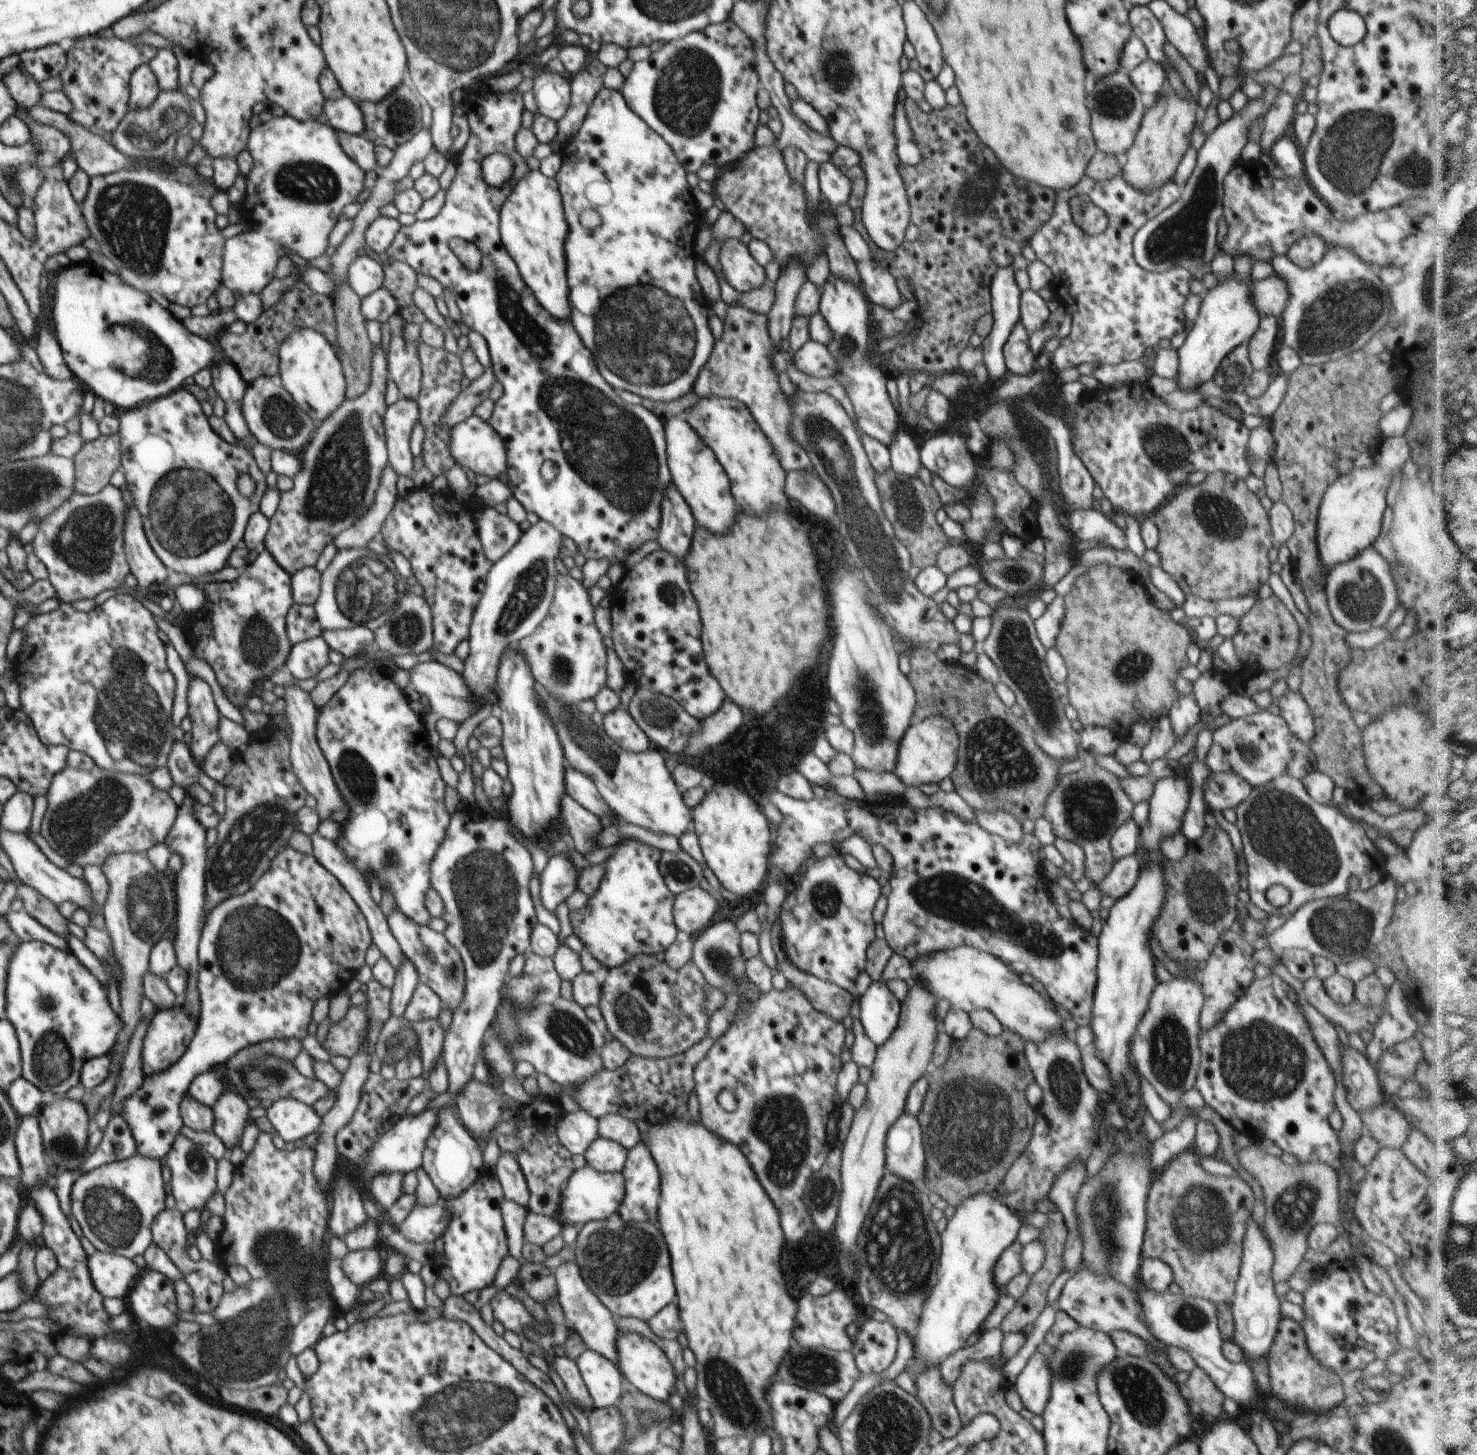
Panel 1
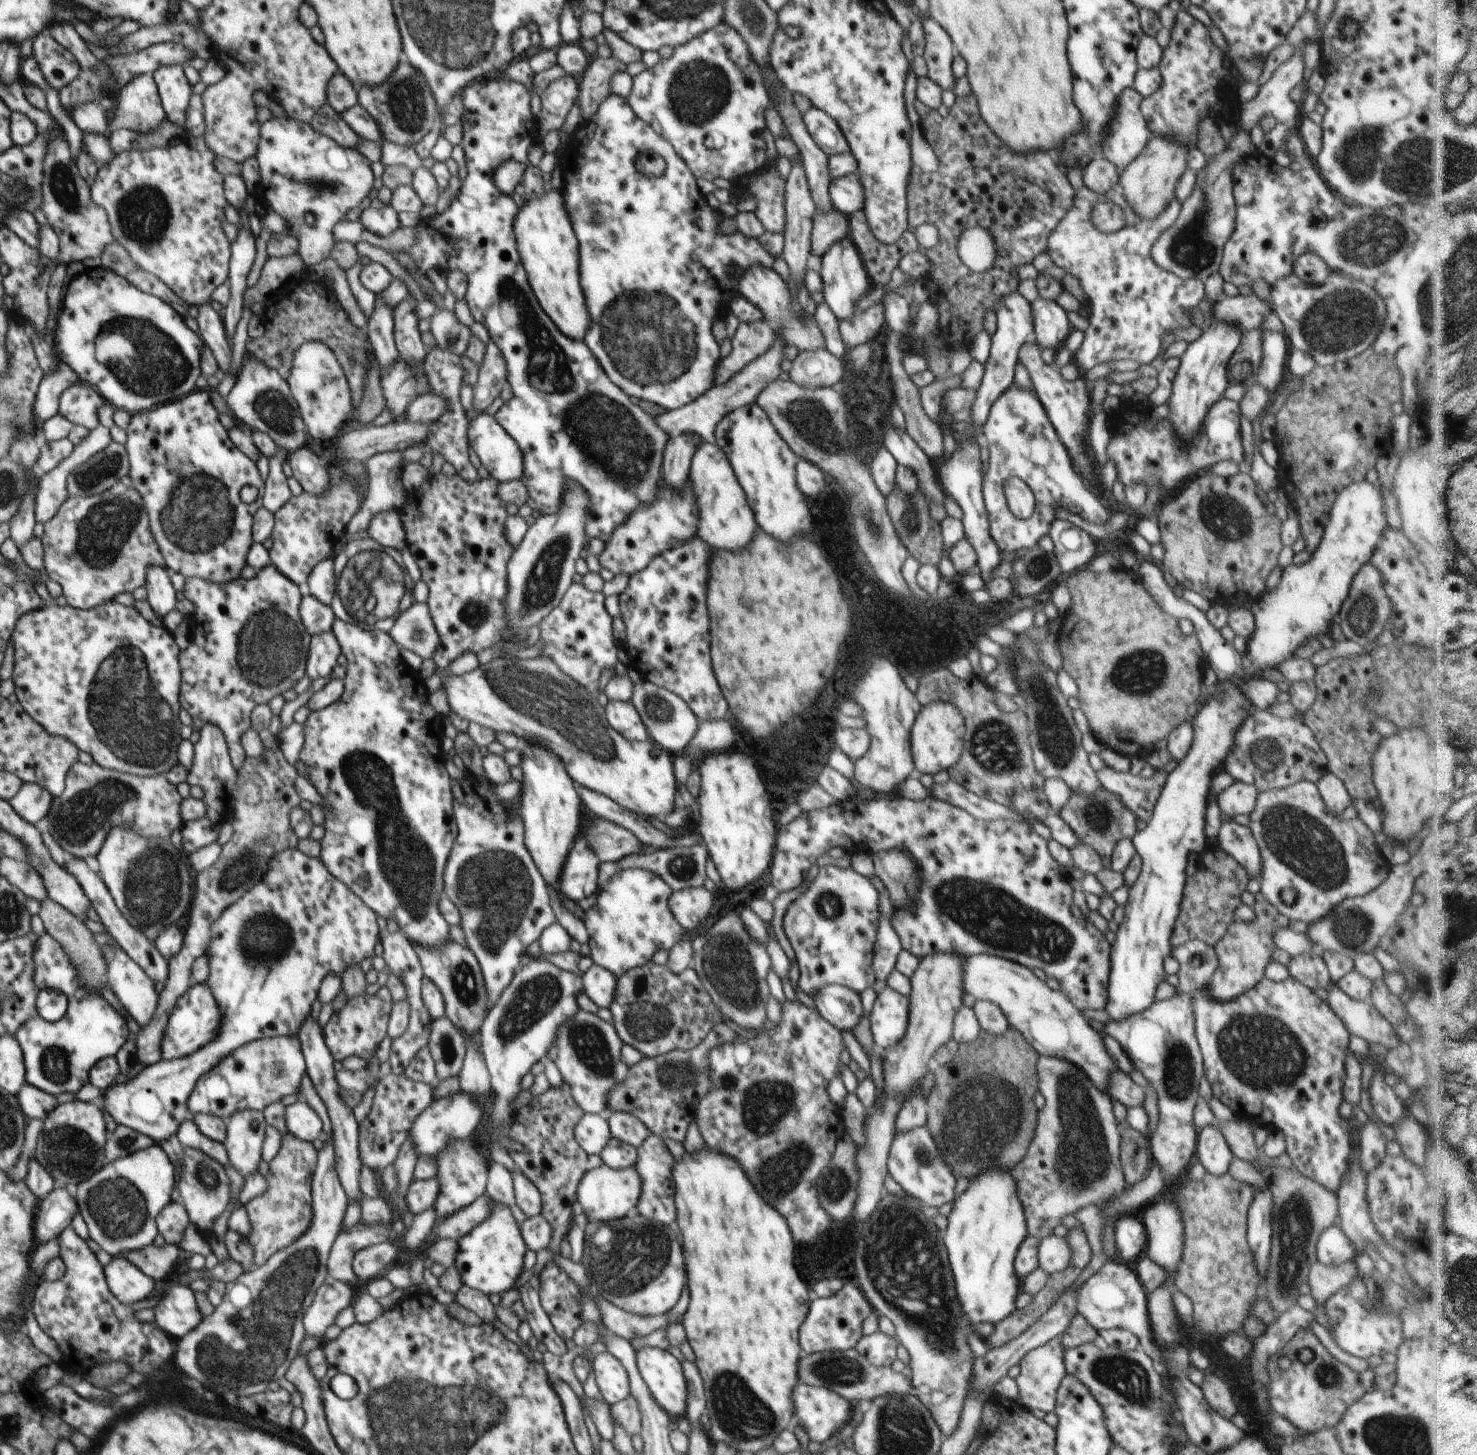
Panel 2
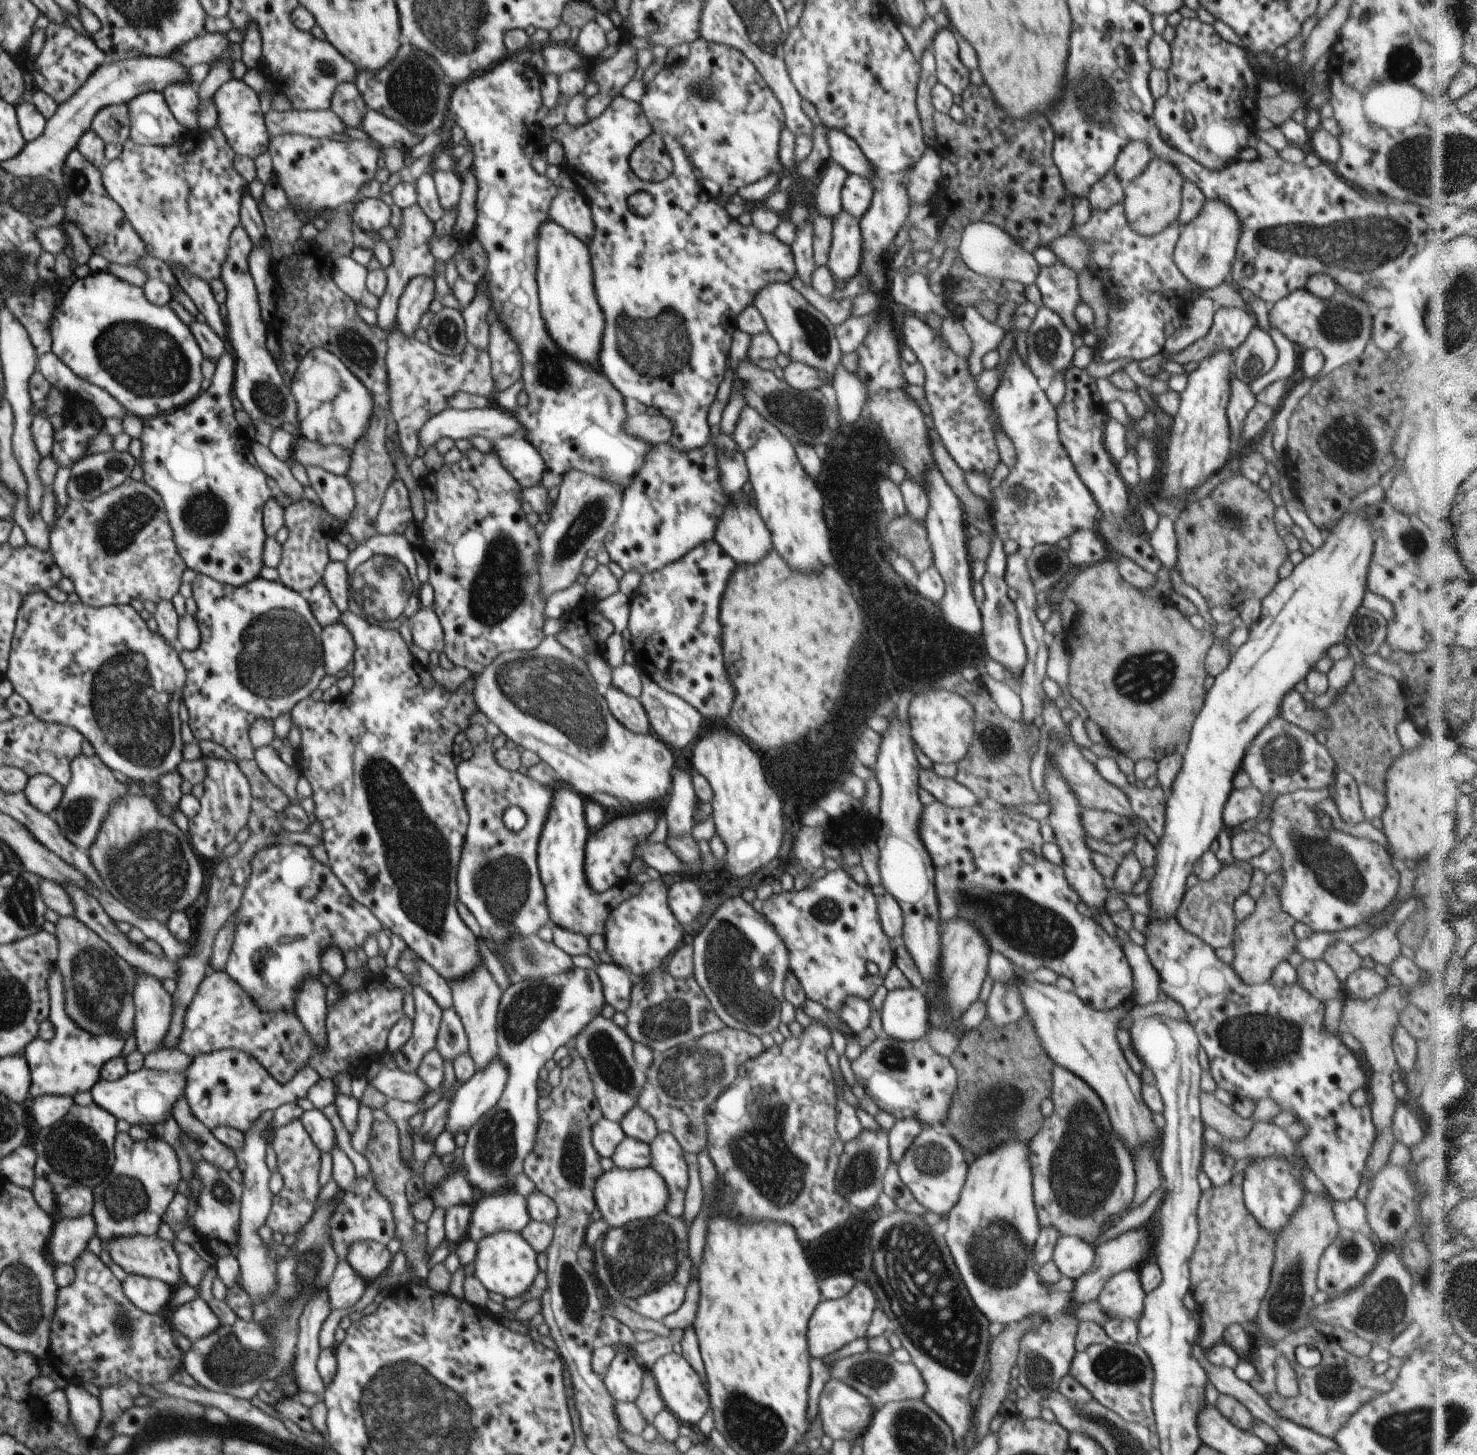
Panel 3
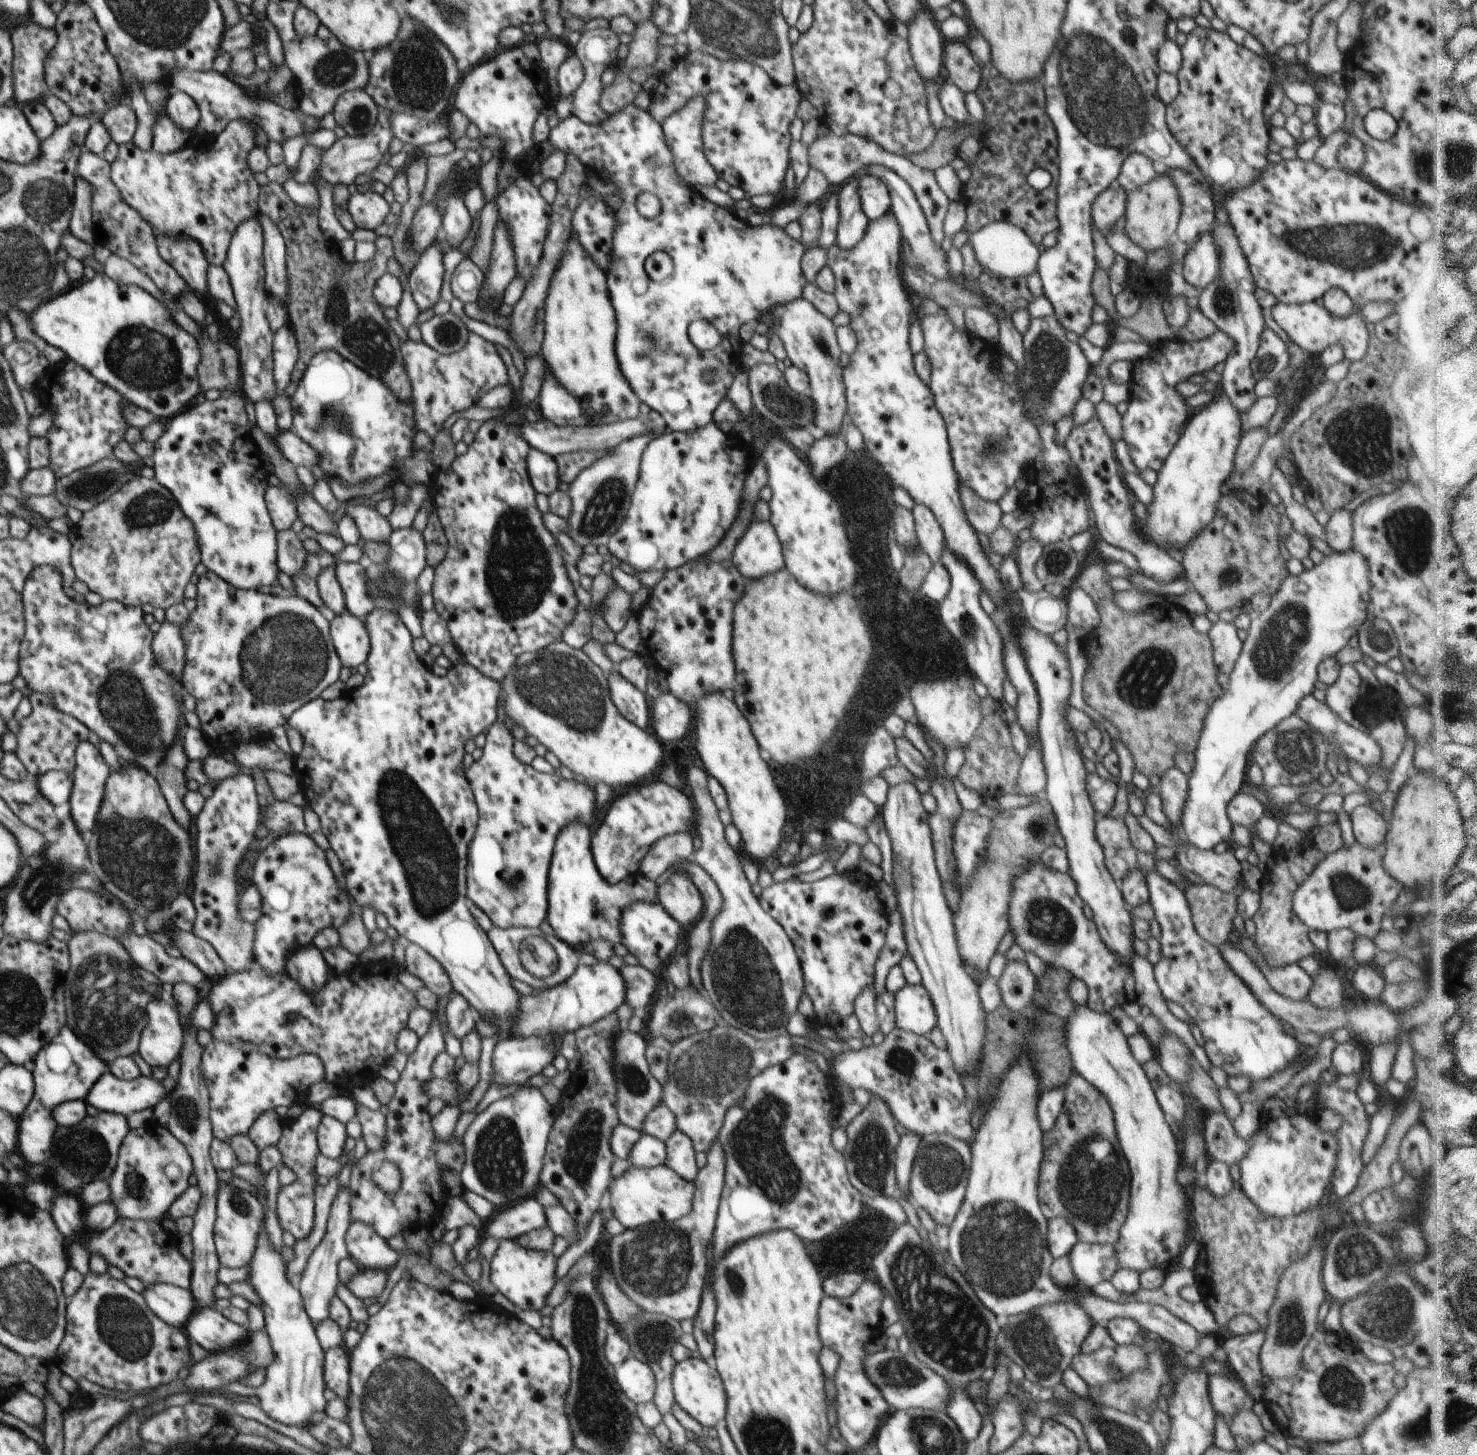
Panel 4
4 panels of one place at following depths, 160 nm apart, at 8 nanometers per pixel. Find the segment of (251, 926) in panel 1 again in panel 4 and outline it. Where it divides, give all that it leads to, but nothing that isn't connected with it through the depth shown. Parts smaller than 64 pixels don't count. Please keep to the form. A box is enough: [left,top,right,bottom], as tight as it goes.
[86,832,351,1115]

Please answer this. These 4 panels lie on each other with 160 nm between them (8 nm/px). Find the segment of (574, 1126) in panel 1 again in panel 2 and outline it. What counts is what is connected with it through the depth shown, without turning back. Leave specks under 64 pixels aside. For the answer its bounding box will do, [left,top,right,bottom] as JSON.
[574,1113,613,1155]

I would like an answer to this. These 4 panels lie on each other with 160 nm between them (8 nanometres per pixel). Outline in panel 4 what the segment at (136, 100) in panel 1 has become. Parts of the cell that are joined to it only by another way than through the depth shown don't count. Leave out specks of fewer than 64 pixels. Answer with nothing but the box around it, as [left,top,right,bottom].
[151,112,191,154]

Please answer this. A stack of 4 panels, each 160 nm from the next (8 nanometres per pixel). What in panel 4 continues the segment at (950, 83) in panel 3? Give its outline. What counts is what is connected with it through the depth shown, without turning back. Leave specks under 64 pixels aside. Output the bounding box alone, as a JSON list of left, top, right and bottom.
[943,41,983,94]

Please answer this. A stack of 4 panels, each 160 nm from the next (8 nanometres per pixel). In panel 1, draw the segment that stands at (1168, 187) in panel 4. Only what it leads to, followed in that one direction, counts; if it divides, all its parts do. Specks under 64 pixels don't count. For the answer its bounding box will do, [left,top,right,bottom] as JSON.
[1120,85,1200,193]

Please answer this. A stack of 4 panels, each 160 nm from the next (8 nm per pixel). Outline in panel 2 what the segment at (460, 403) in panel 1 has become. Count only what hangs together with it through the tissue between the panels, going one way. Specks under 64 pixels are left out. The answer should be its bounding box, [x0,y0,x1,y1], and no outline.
[472,339,508,412]

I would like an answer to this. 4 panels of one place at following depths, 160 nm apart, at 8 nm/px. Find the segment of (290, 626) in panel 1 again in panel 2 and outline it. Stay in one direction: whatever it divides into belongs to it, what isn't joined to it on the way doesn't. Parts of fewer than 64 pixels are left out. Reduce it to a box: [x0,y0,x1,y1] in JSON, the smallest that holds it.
[299,595,337,635]

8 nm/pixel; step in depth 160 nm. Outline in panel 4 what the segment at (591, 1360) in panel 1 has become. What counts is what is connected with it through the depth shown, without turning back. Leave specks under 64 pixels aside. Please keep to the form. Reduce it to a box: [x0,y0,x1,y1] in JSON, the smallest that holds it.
[615,1356,657,1404]

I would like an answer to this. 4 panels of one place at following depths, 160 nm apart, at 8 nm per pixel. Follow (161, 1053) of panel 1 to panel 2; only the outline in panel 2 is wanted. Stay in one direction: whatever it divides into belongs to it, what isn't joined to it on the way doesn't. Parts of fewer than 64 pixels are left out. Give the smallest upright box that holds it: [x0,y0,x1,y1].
[162,983,222,1060]

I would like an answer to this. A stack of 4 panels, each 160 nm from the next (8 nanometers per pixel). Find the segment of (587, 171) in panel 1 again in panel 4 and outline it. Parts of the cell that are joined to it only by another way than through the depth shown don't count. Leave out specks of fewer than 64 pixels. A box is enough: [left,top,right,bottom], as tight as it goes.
[549,104,807,434]

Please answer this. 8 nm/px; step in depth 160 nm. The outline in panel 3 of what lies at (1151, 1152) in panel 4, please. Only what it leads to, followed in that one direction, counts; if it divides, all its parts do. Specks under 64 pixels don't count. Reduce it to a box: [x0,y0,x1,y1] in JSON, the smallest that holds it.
[987,951,1160,1308]

